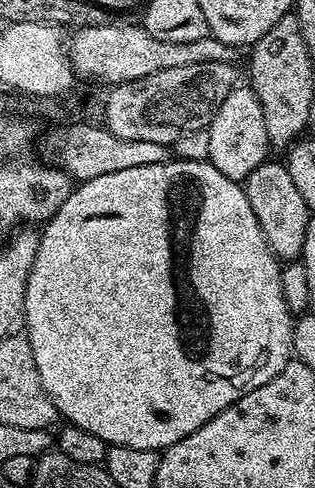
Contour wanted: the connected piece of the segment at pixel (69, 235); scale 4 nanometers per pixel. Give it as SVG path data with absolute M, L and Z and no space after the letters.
M169 158L162 164L133 166L130 170L117 170L115 174L102 174L102 178L85 180L73 187L66 202L62 202L51 220L43 225L24 299L24 323L28 325L34 362L57 413L65 416L69 425L98 434L98 438L110 446L121 444L163 450L186 438L186 434L194 434L198 426L210 422L210 418L250 394L250 390L270 382L270 378L288 364L292 356L294 316L288 311L286 298L282 298L281 267L281 261L270 250L258 226L258 218L254 218L254 210L250 210L243 187L226 178L226 174L208 160Z

